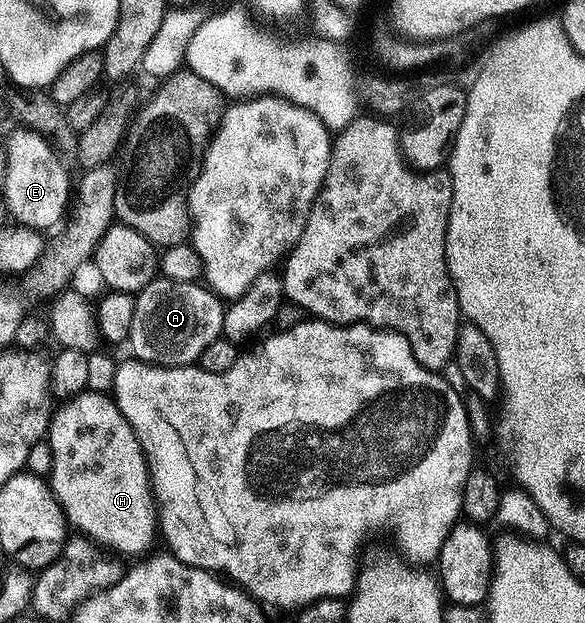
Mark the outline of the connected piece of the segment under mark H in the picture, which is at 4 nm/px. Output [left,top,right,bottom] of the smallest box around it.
[48,391,158,555]

